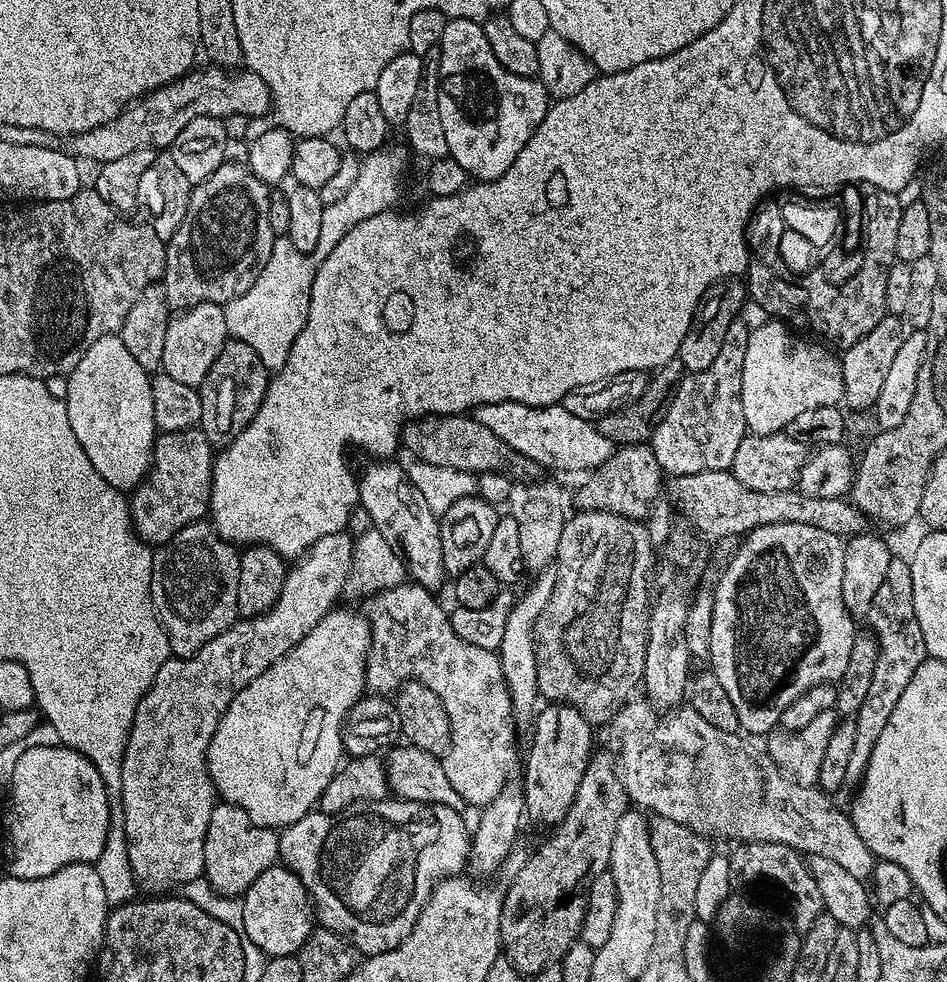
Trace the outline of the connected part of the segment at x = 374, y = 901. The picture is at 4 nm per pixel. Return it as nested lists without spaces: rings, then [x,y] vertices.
[[[367,800],[341,812],[313,810],[279,833],[283,863],[306,886],[323,927],[344,936],[365,957],[394,950],[412,933],[418,914],[441,880],[465,871],[469,863],[470,828],[450,806],[413,800]]]

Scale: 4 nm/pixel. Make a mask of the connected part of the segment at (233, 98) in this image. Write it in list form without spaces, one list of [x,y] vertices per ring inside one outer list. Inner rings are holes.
[[[193,67],[169,84],[155,88],[125,107],[110,122],[98,126],[94,130],[80,132],[63,141],[63,151],[75,156],[77,161],[93,160],[96,166],[106,162],[114,162],[139,148],[153,150],[171,149],[174,138],[182,134],[182,129],[194,118],[215,116],[223,118],[230,114],[242,114],[249,118],[260,116],[273,107],[272,92],[262,78],[258,78],[251,70],[229,70],[224,67]]]

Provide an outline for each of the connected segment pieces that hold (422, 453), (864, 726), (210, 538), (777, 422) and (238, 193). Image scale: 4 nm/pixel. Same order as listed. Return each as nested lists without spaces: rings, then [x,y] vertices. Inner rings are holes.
[[[468,414],[454,416],[426,416],[409,423],[402,433],[402,444],[413,452],[417,461],[434,466],[446,466],[450,470],[466,470],[473,474],[503,473],[516,482],[528,482],[538,472],[538,466],[518,454],[502,438],[494,438],[486,426],[482,426]]]
[[[893,558],[890,562],[890,567],[886,570],[886,578],[882,582],[882,586],[878,586],[878,590],[874,594],[874,602],[870,602],[870,610],[866,617],[867,627],[873,636],[876,637],[878,646],[878,656],[874,662],[874,678],[870,681],[870,690],[866,690],[866,698],[862,701],[862,706],[857,710],[854,717],[856,721],[856,741],[854,742],[854,751],[850,754],[850,763],[846,769],[846,785],[854,786],[854,784],[859,785],[864,779],[864,771],[866,766],[870,762],[870,754],[874,750],[874,742],[878,742],[878,734],[882,734],[882,730],[886,728],[886,722],[890,720],[890,714],[894,712],[894,706],[898,706],[898,698],[902,698],[902,690],[906,690],[907,683],[910,682],[910,678],[914,676],[914,670],[918,670],[918,666],[926,658],[926,653],[924,651],[924,639],[922,638],[922,626],[918,626],[918,618],[914,614],[914,582],[912,581],[912,566],[907,559],[900,560],[900,558]]]
[[[197,522],[178,530],[174,538],[155,549],[152,557],[150,594],[160,625],[168,635],[168,647],[176,658],[193,656],[206,642],[218,638],[238,617],[238,578],[240,577],[240,552],[229,541],[223,540],[215,527],[208,522]]]
[[[780,322],[750,331],[746,366],[742,366],[742,414],[746,414],[749,433],[768,436],[794,422],[798,414],[814,410],[814,406],[839,405],[843,401],[840,360],[827,351],[831,352],[823,343],[813,342]]]
[[[226,162],[218,166],[218,170],[210,174],[210,178],[193,187],[186,218],[182,218],[182,226],[178,226],[178,230],[166,244],[168,257],[164,263],[162,283],[169,309],[193,308],[202,302],[223,306],[246,294],[246,290],[254,286],[258,274],[261,274],[270,258],[274,241],[270,228],[271,196],[269,185],[262,183],[244,162]]]

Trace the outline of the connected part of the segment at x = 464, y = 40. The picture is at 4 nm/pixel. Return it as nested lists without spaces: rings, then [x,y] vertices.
[[[461,16],[449,19],[438,47],[438,114],[442,114],[448,155],[477,181],[502,178],[549,110],[550,97],[544,83],[539,78],[510,74],[494,58],[481,21]]]

